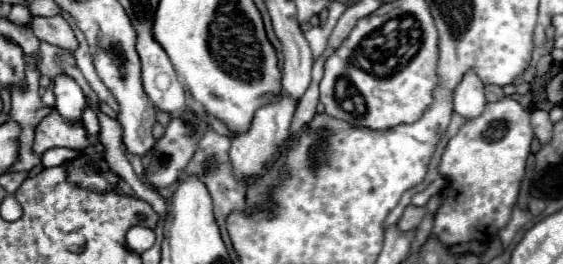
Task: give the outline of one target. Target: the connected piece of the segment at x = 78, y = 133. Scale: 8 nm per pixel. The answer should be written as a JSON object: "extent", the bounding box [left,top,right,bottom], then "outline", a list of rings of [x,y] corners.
{"extent":[33,109,89,155],"outline":[[[53,109],[49,115],[43,117],[43,121],[35,129],[35,141],[33,141],[33,153],[41,155],[51,147],[73,147],[81,149],[89,145],[89,135],[85,131],[85,125],[81,121],[71,123],[65,121],[57,109]]]}

